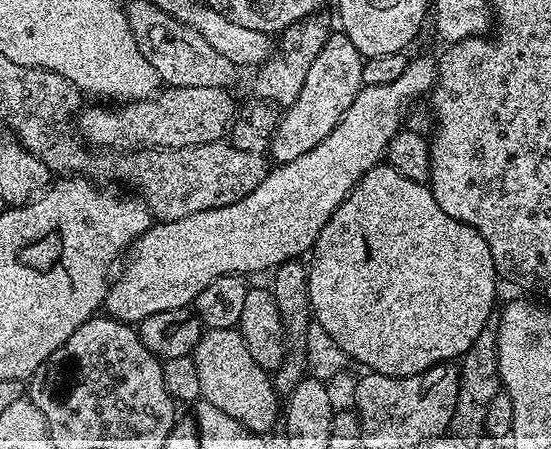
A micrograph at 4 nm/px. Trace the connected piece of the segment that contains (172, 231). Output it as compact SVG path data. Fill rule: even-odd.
M419 55L408 62L405 73L401 73L397 81L389 85L360 87L357 97L353 97L353 105L345 109L345 117L337 121L333 133L329 133L329 137L325 137L321 145L309 149L309 153L297 157L297 161L272 166L261 181L261 185L257 185L253 193L241 197L241 201L217 209L205 209L201 213L193 213L177 221L156 222L131 244L129 254L126 256L127 264L125 259L119 280L117 275L114 282L108 286L105 300L106 314L122 323L137 325L145 317L153 317L153 313L190 308L195 298L206 287L213 285L217 277L226 275L252 277L251 275L257 274L258 271L270 272L290 259L306 256L314 247L321 229L325 229L329 217L333 217L333 213L339 208L341 201L345 201L345 197L357 185L357 181L361 181L361 177L365 177L369 169L378 167L384 162L387 146L404 126L403 106L418 95L426 96L434 88L436 70L437 63L434 58Z

